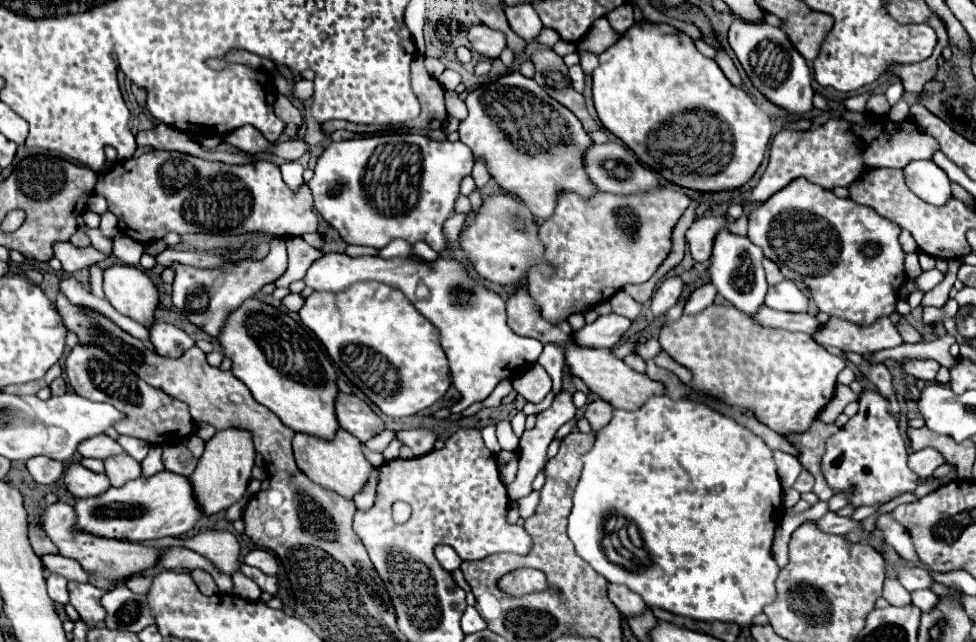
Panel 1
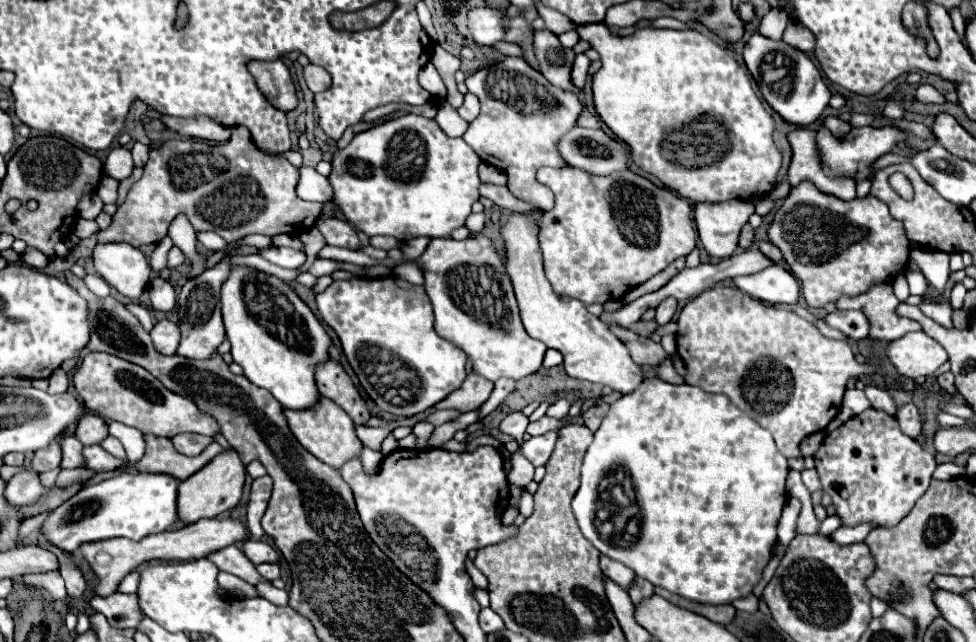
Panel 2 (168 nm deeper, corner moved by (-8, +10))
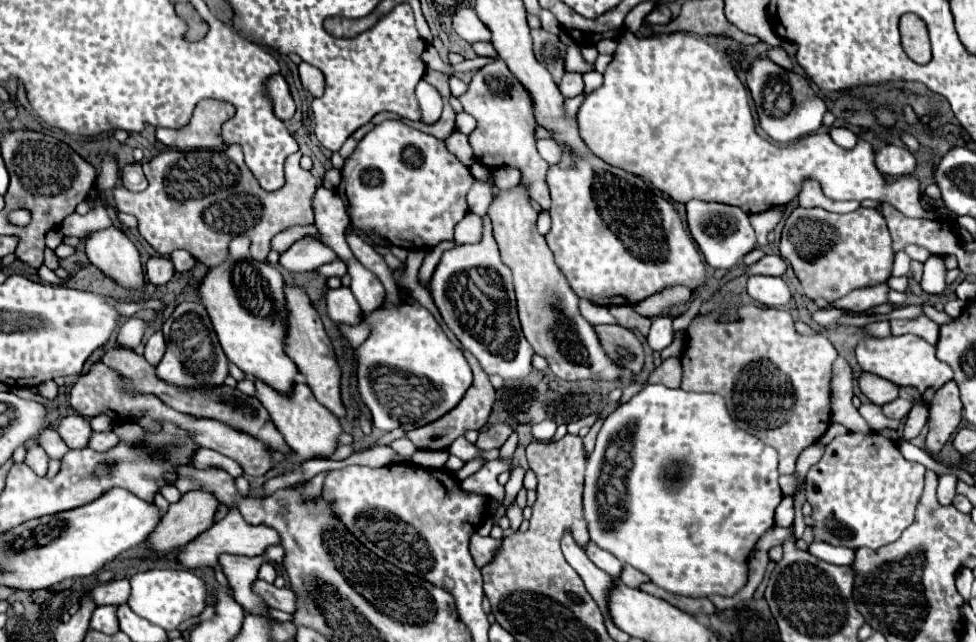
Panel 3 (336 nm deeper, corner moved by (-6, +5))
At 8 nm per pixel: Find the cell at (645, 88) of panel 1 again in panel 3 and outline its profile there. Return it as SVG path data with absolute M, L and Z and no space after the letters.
M624 32L618 40L618 48L614 52L614 60L608 64L606 68L606 76L604 76L604 84L594 90L592 94L586 96L584 104L582 104L582 110L578 112L578 130L580 130L580 138L586 142L586 146L592 150L592 154L596 154L598 158L602 158L604 162L608 162L610 166L618 166L626 172L632 172L648 182L654 184L654 188L658 188L660 192L668 194L670 200L674 202L680 202L680 204L686 204L688 200L704 200L704 202L722 202L722 204L730 204L730 206L738 206L742 210L746 210L748 214L756 214L756 212L764 212L764 210L770 210L770 208L776 208L776 206L786 206L788 202L792 202L800 188L802 188L802 182L812 178L816 180L820 186L822 186L822 192L828 196L828 198L834 198L834 200L876 200L876 202L886 202L886 204L892 204L896 210L900 210L904 216L910 216L910 218L932 218L932 220L952 220L954 218L954 212L950 212L950 208L944 208L944 210L934 210L934 212L926 212L922 206L920 206L920 182L916 178L898 178L898 180L892 180L888 182L874 166L874 152L872 152L872 146L864 140L860 140L856 144L856 148L852 150L844 150L840 146L834 144L834 140L828 136L828 134L810 134L805 138L797 141L790 148L780 148L776 144L772 144L770 140L764 140L756 134L756 124L754 124L754 118L752 118L752 112L750 112L750 106L748 106L748 94L746 94L746 88L742 86L740 78L736 76L732 64L730 64L730 58L724 54L724 52L718 52L714 50L702 36L694 36L694 34L682 34L682 32L676 32L676 34L660 34L660 36L654 36L654 38L636 38L632 32Z

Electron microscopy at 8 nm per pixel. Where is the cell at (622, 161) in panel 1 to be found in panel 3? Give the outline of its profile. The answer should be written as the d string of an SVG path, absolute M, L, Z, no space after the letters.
M550 138L538 140L536 146L538 146L540 156L542 156L548 164L558 164L558 162L560 162L560 158L562 158L562 148L560 148L554 140L550 140Z

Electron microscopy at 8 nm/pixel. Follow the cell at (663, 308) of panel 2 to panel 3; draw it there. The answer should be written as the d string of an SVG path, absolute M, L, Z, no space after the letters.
M658 316L652 320L652 328L648 334L648 346L656 352L662 352L666 346L672 344L672 320L666 316Z

